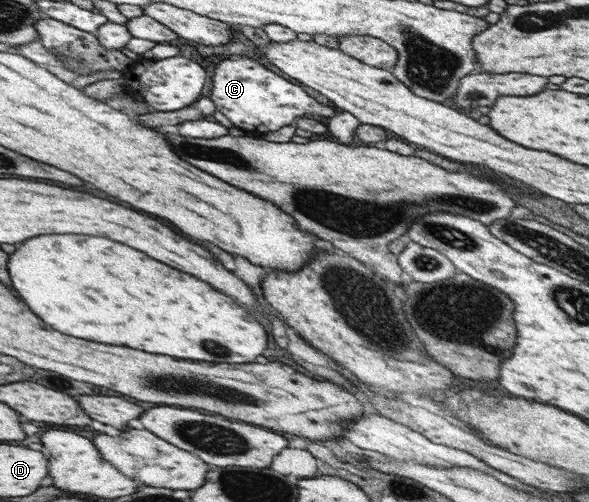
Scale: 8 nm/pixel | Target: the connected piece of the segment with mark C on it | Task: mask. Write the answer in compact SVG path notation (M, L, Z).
M240 55L240 57L228 57L228 61L222 61L214 67L214 73L212 79L210 79L210 88L208 91L208 97L214 102L216 109L226 115L234 127L239 128L243 133L250 131L260 131L260 133L268 133L270 131L278 131L281 127L286 127L296 121L298 117L315 117L320 115L322 118L328 117L332 119L334 116L340 113L340 109L332 109L332 105L318 103L316 99L313 99L306 93L305 89L302 89L302 85L294 85L294 81L286 81L282 79L280 75L268 71L266 66L260 65L260 63L248 56Z

